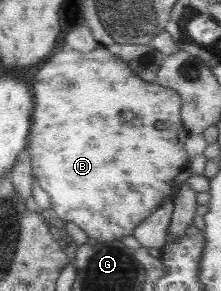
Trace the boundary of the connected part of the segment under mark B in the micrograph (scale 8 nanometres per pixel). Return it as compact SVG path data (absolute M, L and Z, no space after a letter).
M95 46L89 53L75 51L69 47L55 53L33 77L30 85L33 91L33 109L31 114L31 127L28 135L27 151L31 153L31 167L34 177L39 185L48 193L51 198L51 209L57 213L58 217L66 223L75 223L83 229L89 237L94 237L98 242L106 242L121 239L125 236L133 235L135 227L149 217L169 196L174 196L172 184L181 170L184 169L190 157L185 149L188 130L183 127L180 109L183 100L177 90L162 87L155 82L145 82L129 67L127 62L119 56L109 52L107 46Z

